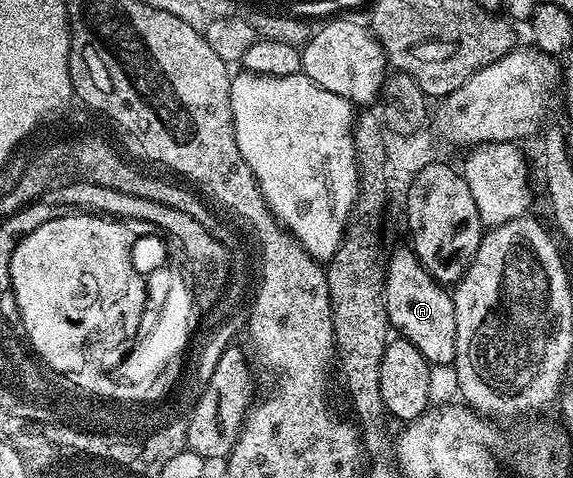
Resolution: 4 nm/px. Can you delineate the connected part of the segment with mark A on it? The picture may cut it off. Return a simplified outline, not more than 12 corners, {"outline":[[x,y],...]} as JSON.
{"outline":[[414,249],[385,261],[387,318],[428,365],[454,366],[455,298]]}

